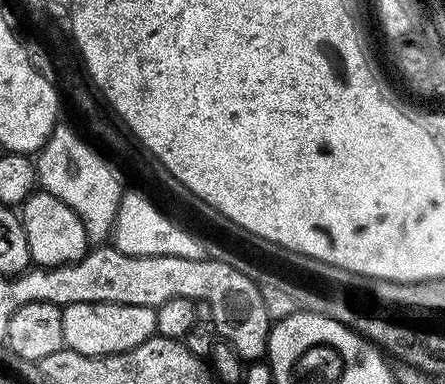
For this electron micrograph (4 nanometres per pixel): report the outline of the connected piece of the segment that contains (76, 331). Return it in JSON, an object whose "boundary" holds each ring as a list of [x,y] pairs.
{"boundary":[[[69,303],[61,308],[63,344],[68,350],[84,355],[118,355],[139,346],[157,334],[157,313],[154,308],[130,303]]]}

